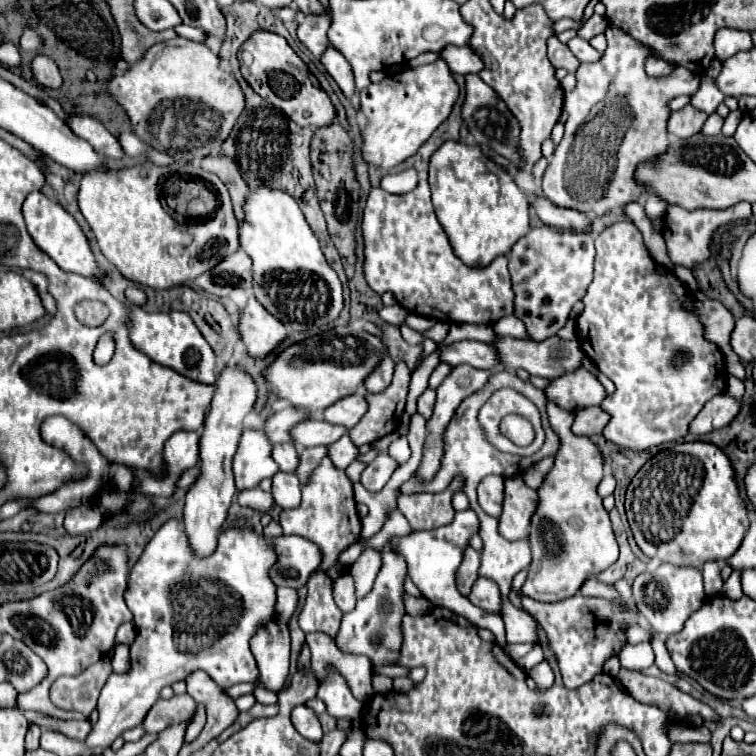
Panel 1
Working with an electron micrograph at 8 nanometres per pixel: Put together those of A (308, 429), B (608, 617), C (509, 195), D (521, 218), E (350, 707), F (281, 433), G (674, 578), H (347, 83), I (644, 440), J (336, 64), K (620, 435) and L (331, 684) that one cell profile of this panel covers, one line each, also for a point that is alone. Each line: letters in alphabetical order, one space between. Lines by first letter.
A
B
C D
E L
F
G
H J
I K

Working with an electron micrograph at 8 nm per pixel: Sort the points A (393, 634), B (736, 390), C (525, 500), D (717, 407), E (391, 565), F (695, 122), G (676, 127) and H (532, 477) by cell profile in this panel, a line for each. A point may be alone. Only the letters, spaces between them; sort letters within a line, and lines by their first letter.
A E
B
C
D
F G
H

